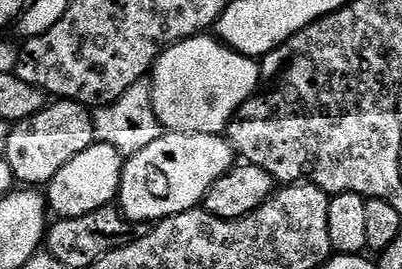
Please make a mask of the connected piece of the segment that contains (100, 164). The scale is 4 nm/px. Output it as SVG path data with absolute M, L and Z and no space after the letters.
M94 142L87 152L79 152L75 160L63 164L59 172L47 183L47 206L57 218L87 216L99 208L114 203L121 192L121 174L125 171L126 159L111 144Z

